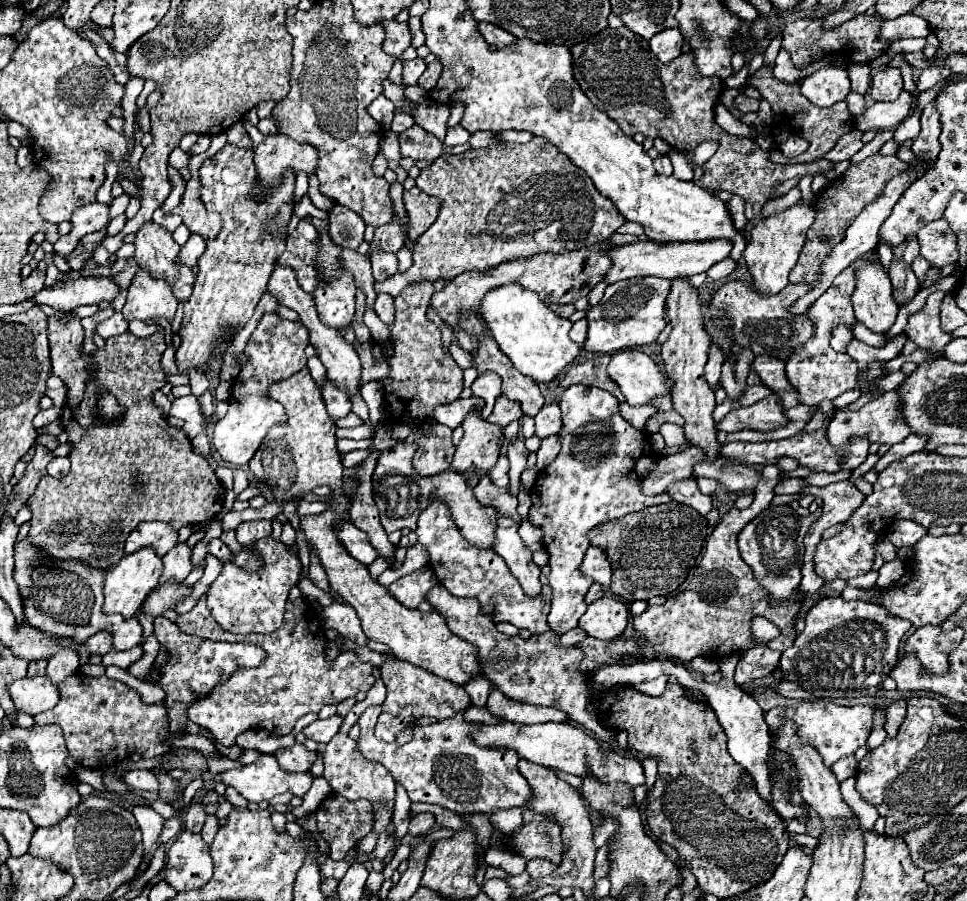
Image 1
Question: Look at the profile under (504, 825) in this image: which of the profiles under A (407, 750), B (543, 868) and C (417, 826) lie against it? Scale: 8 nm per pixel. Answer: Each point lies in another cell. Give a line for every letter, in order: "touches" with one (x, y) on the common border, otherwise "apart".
A: touches (505, 808)
B: apart
C: apart

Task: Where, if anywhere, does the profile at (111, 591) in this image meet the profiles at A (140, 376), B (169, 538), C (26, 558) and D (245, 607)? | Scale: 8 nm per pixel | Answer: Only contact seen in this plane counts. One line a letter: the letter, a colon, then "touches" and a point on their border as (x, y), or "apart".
A: touches (118, 562)
B: touches (146, 545)
C: touches (103, 602)
D: apart

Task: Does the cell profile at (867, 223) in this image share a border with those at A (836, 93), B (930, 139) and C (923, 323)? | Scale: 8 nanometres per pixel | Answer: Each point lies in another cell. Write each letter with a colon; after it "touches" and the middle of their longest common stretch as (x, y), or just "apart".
A: apart
B: touches (922, 162)
C: apart

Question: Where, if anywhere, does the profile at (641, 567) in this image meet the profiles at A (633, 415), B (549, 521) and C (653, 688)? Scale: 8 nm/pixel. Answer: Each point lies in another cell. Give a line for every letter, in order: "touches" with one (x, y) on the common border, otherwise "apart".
A: apart
B: touches (622, 516)
C: apart

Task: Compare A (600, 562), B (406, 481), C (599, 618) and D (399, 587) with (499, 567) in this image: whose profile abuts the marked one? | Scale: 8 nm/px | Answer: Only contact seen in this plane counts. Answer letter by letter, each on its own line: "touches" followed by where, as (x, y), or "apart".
A: apart
B: touches (454, 524)
C: apart
D: touches (433, 572)

